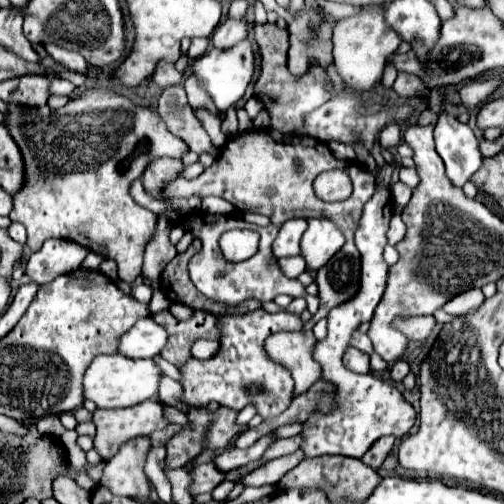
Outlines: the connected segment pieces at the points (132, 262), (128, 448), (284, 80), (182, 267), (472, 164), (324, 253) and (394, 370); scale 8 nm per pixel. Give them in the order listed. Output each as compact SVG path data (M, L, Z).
M89 89L87 93L71 101L71 111L67 115L59 115L49 105L29 107L7 103L3 125L17 143L25 169L25 183L13 195L13 211L9 213L9 217L11 221L25 225L29 249L41 249L43 241L51 237L73 239L95 253L115 259L119 267L119 279L131 285L141 273L143 251L155 229L157 217L149 209L133 201L133 197L129 195L129 187L135 179L141 179L151 161L159 157L181 159L189 151L189 145L177 135L169 133L165 121L151 107L137 105L131 99L109 89Z
M137 437L125 443L115 457L105 463L103 469L103 485L111 489L111 493L151 499L151 483L145 475L145 461L149 453L149 439Z
M265 23L253 25L255 31L255 41L259 45L259 53L261 53L261 73L259 79L255 81L253 87L253 97L259 99L265 105L265 111L269 113L269 129L275 129L279 133L301 133L301 125L303 125L303 115L315 111L317 107L321 107L325 101L331 99L329 93L329 85L331 79L325 71L321 71L319 67L313 67L311 73L307 73L303 79L295 79L289 71L287 71L287 39L289 33L283 27L277 27L273 23Z
M195 239L189 248L171 260L161 275L160 288L169 301L185 303L193 309L207 311L211 315L223 315L221 305L213 305L213 301L207 301L207 297L201 297L201 293L191 283L188 273L188 263L192 256L201 250L201 242Z
M441 113L435 125L435 143L437 153L445 163L447 177L453 185L463 187L483 161L473 129L459 123L455 117Z
M327 217L309 219L309 227L301 239L301 255L307 261L307 269L321 269L345 243L341 229Z
M399 359L399 361L391 367L391 379L397 381L397 383L401 383L407 373L409 373L409 363L403 361L403 359Z

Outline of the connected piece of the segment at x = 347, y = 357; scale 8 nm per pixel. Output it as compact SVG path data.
M349 347L343 355L343 365L353 373L369 373L369 355L361 353L355 347Z

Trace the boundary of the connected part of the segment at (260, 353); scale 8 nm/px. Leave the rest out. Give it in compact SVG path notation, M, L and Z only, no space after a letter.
M257 309L247 315L227 315L219 317L219 325L223 331L221 347L215 357L207 361L189 361L183 373L183 403L191 407L207 407L207 401L217 401L223 407L231 407L241 411L247 405L257 409L257 415L263 419L273 419L281 415L293 401L293 378L279 365L273 365L265 357L263 341L277 331L303 331L303 323L297 315L279 311L267 313L265 309Z

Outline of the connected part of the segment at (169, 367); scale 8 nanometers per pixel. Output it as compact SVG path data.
M160 355L154 357L154 360L165 375L171 377L179 383L181 382L182 376L178 368L164 360Z

